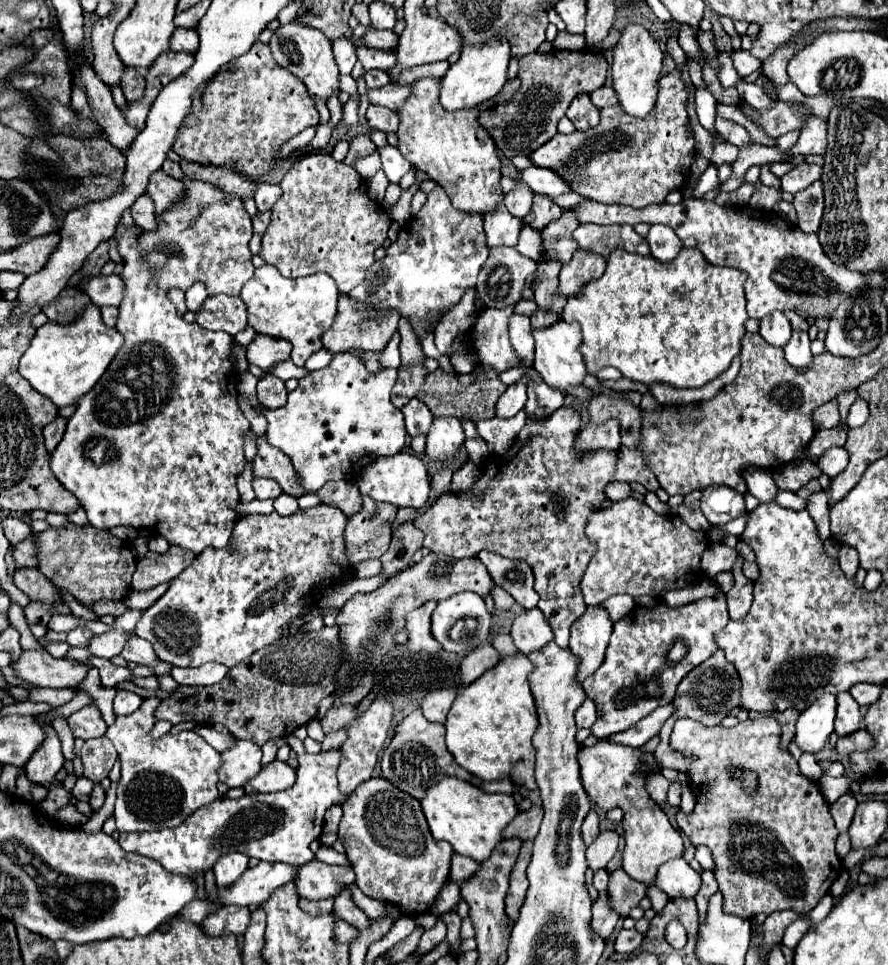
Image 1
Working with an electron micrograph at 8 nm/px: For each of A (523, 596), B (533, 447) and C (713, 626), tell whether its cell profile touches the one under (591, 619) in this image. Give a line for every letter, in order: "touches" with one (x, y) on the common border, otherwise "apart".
A: apart
B: touches (572, 625)
C: touches (603, 656)

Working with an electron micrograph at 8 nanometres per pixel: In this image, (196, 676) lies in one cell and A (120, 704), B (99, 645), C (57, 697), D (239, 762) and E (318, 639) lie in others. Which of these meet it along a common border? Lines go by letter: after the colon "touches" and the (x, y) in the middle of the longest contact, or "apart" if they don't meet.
A: apart
B: apart
C: apart
D: apart
E: touches (208, 685)

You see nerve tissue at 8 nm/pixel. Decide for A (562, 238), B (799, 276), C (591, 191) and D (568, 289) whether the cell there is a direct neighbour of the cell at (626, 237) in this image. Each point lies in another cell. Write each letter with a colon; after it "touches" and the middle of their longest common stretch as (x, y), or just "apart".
A: touches (574, 239)
B: touches (607, 224)
C: apart
D: touches (591, 253)

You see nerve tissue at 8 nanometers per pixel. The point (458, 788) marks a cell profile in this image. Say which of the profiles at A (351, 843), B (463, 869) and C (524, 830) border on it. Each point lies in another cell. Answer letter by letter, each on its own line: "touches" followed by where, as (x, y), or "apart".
A: touches (430, 830)
B: touches (467, 857)
C: touches (508, 824)

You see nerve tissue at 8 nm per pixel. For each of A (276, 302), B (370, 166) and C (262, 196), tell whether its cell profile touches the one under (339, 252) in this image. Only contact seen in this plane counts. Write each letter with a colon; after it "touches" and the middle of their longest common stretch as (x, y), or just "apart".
A: touches (306, 275)
B: touches (358, 173)
C: touches (278, 197)

